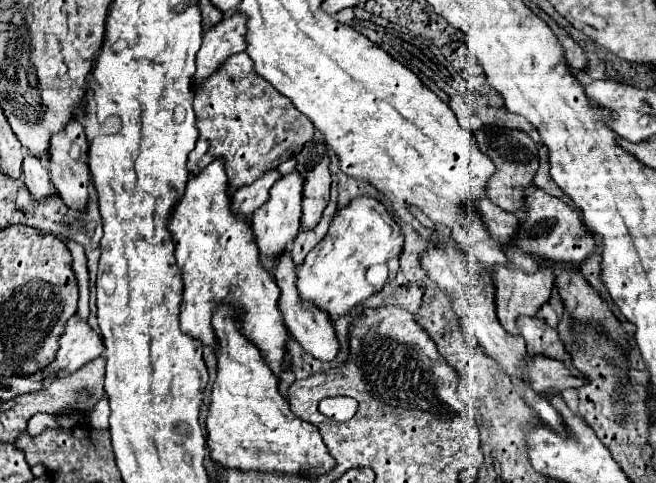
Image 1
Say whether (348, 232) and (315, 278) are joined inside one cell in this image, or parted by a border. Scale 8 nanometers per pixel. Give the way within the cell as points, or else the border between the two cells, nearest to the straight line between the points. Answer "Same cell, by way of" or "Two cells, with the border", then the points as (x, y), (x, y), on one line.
Same cell, by way of (315, 282)

